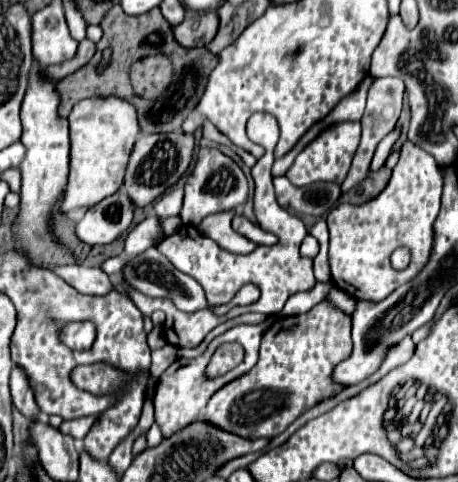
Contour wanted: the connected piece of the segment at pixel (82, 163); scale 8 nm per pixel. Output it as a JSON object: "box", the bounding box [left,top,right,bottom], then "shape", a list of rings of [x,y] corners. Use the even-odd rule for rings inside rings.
{"box":[61,96,141,212],"shape":[[[119,96],[87,98],[77,102],[77,106],[73,106],[69,114],[69,128],[71,128],[71,172],[61,206],[63,212],[81,206],[83,208],[95,206],[97,202],[115,194],[123,186],[127,162],[133,152],[137,134],[141,130],[135,106],[131,106],[129,100],[123,100]]]}

